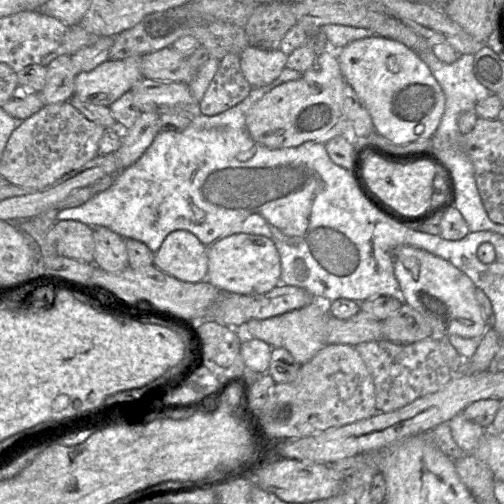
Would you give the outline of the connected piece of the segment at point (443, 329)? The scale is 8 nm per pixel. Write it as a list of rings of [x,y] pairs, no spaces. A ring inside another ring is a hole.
[[[400,245],[393,250],[393,263],[403,303],[409,304],[425,317],[433,329],[433,337],[458,335],[463,338],[481,339],[488,327],[475,298],[476,286],[465,273],[449,261],[410,245]]]

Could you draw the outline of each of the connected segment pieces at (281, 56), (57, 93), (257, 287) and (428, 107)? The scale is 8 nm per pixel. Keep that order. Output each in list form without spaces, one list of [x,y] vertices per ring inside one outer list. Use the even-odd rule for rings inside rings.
[[[249,45],[240,54],[241,69],[252,88],[263,87],[279,77],[288,56],[280,49],[265,50]]]
[[[61,55],[47,68],[46,84],[40,93],[45,105],[68,102],[74,94],[75,78],[72,55]]]
[[[238,233],[225,237],[208,248],[207,281],[221,292],[259,295],[281,283],[281,260],[274,242],[262,235]]]
[[[382,36],[350,42],[337,50],[341,73],[369,112],[375,131],[394,144],[430,138],[445,109],[445,95],[418,53]]]

